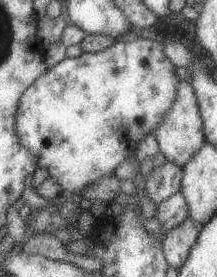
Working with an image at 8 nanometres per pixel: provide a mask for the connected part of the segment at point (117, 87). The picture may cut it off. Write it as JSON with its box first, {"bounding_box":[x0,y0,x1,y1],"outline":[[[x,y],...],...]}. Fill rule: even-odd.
{"bounding_box":[16,36,176,194],"outline":[[[130,36],[116,40],[110,48],[102,52],[82,54],[78,58],[64,58],[56,66],[48,68],[26,92],[20,96],[16,112],[16,134],[20,144],[24,144],[36,158],[38,166],[48,170],[60,190],[70,190],[74,194],[80,188],[110,176],[114,168],[126,160],[126,156],[136,152],[138,142],[158,128],[162,116],[170,110],[176,100],[176,76],[174,66],[162,56],[162,42],[142,40]]]}

